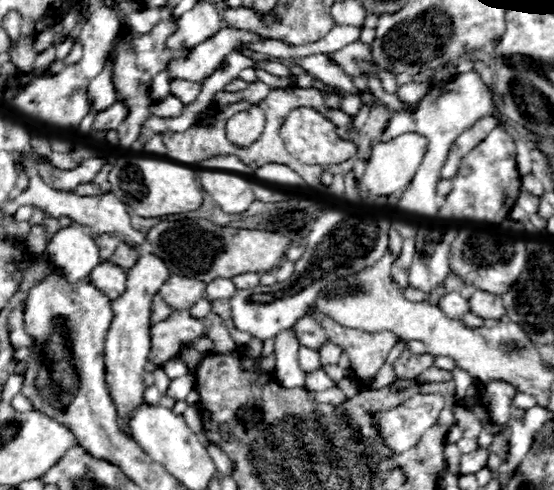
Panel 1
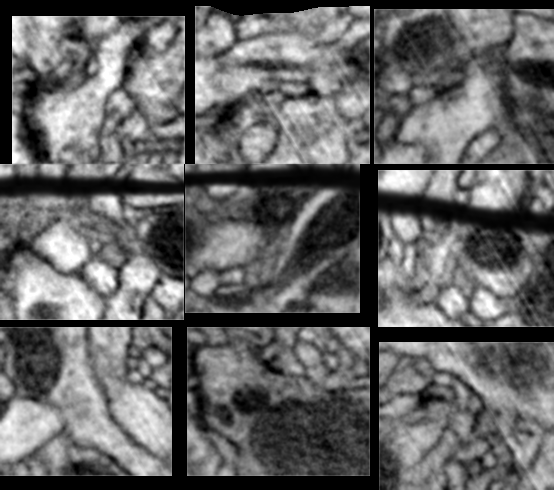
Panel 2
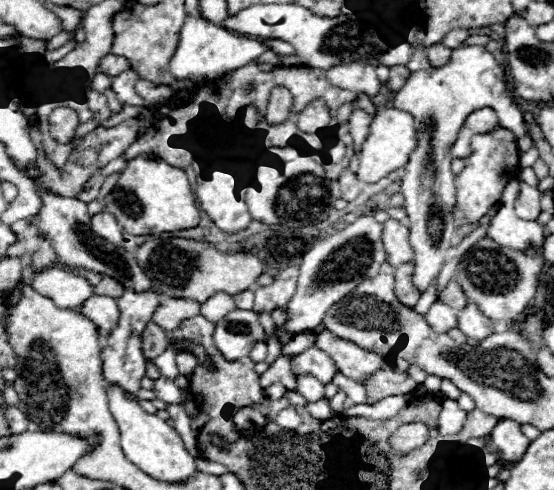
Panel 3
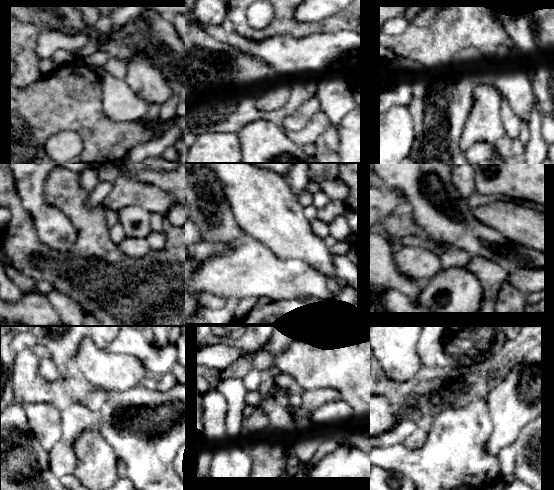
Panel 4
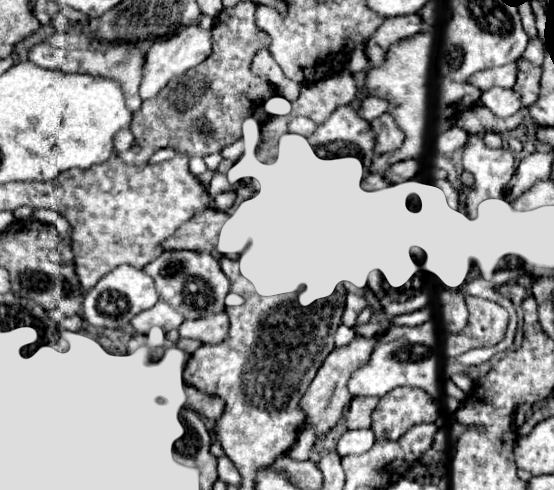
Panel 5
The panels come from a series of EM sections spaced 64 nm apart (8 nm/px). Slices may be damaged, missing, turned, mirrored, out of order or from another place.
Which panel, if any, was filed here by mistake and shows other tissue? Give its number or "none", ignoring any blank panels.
5

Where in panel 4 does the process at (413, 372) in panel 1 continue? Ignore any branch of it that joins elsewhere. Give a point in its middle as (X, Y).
(18, 41)

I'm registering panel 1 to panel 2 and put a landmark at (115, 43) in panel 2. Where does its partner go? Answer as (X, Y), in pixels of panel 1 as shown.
(98, 28)

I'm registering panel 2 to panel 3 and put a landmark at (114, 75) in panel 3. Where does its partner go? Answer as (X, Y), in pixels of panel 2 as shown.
(125, 111)

